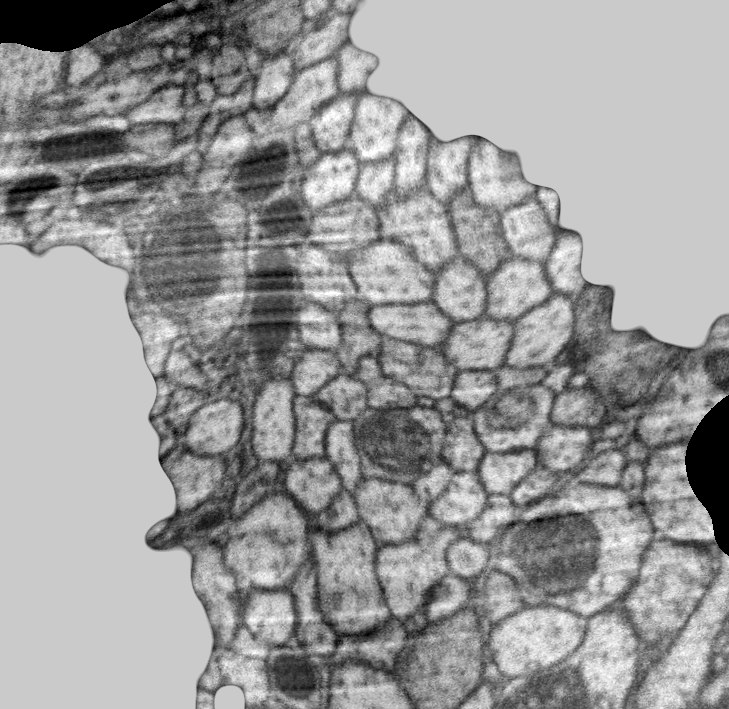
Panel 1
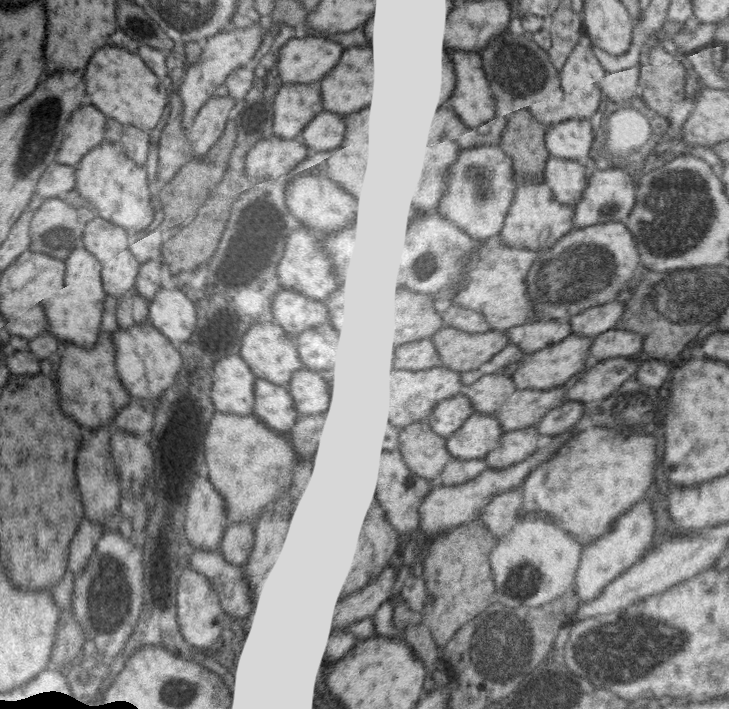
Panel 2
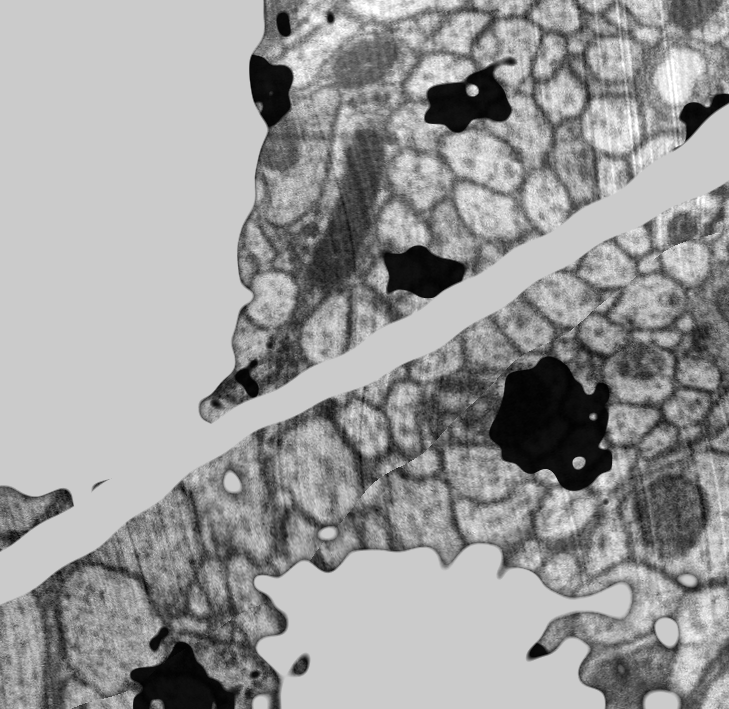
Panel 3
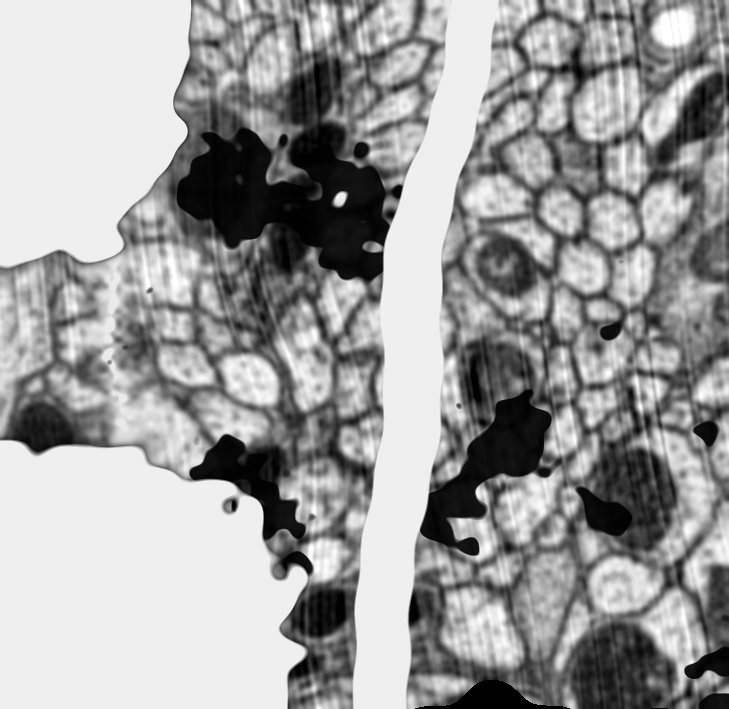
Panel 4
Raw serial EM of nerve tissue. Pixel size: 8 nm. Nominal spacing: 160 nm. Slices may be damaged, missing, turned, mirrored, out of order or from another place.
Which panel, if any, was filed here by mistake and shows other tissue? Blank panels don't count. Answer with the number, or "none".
none

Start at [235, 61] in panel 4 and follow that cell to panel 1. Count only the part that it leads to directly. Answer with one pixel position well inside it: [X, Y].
[223, 108]

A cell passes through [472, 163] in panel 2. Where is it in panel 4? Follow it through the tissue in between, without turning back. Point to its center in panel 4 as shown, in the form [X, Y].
[562, 211]

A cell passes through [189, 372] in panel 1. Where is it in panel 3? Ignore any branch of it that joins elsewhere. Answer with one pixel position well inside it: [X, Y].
[257, 246]

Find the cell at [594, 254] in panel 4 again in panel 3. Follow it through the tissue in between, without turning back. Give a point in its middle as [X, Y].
[567, 300]

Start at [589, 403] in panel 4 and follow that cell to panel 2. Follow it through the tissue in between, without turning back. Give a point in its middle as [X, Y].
[523, 409]

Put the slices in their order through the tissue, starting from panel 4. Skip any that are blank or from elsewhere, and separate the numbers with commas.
4, 1, 3, 2

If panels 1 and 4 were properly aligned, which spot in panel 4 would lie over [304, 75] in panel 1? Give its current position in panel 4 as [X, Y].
[360, 18]

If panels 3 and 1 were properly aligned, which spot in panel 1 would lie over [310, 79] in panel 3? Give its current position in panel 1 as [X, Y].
[215, 208]

